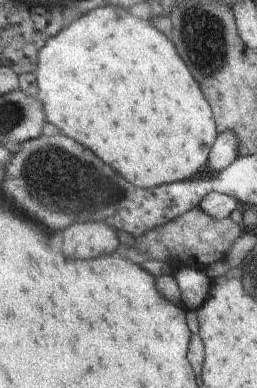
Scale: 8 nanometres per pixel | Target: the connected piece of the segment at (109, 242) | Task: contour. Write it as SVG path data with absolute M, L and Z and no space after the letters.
M84 222L70 226L68 231L64 231L64 247L62 253L68 259L96 259L100 255L114 254L120 247L120 239L116 234L116 229L104 222Z

